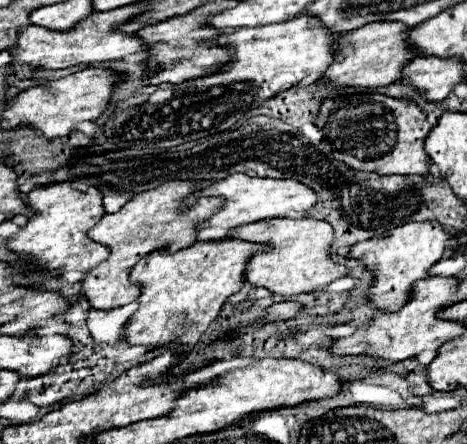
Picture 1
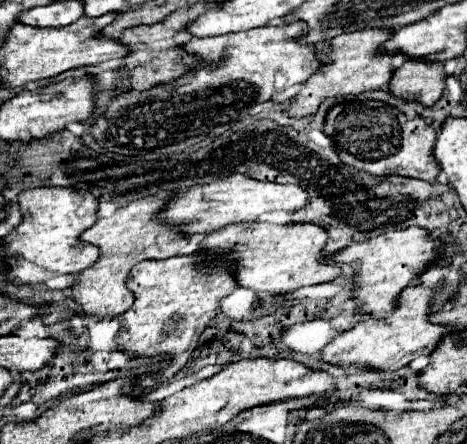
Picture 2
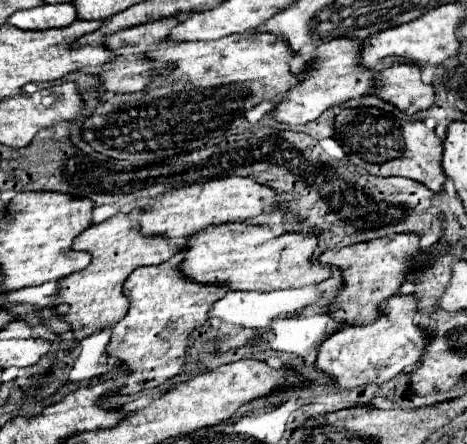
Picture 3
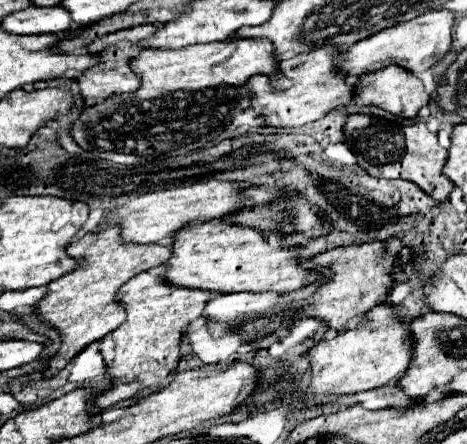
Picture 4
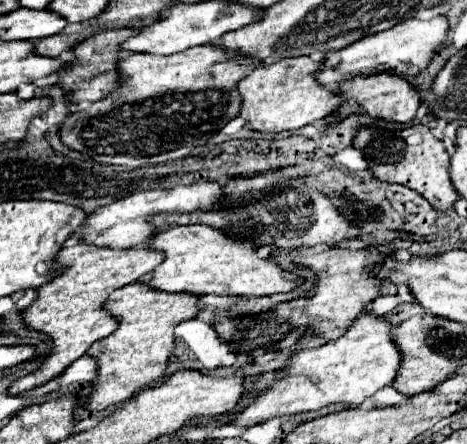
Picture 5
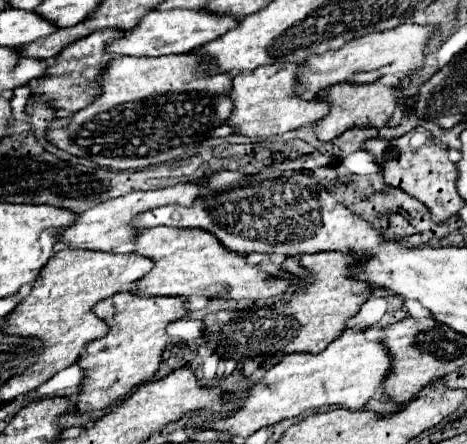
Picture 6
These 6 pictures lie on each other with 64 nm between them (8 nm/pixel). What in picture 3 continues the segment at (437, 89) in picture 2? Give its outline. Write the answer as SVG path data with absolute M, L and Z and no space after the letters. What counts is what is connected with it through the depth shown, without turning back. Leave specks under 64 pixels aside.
M396 64L378 72L374 94L406 114L426 110L434 102L434 88L422 82L414 64Z

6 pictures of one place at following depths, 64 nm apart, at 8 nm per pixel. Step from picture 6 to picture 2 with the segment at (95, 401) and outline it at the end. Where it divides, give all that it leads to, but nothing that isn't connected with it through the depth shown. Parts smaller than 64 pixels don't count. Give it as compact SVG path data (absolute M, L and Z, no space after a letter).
M192 254L156 262L144 260L132 268L126 286L136 300L132 308L122 316L122 324L118 330L118 350L128 352L132 358L160 358L160 360L168 360L162 356L174 358L182 352L194 352L202 330L216 316L220 300L236 290L236 282L232 280L232 276L228 276L228 272L224 272L224 268L212 270L212 274L204 274L200 272L200 268L192 268Z

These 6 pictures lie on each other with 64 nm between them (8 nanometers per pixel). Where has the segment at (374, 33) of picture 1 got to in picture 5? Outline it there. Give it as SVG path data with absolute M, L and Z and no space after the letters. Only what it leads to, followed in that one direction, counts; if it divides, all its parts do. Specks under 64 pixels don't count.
M298 56L280 60L276 64L260 64L252 72L248 72L238 82L238 92L242 98L240 116L246 120L246 126L254 132L276 134L284 130L296 130L316 120L326 118L336 110L336 96L332 96L326 86L316 82L316 74L320 70L320 60L310 56Z

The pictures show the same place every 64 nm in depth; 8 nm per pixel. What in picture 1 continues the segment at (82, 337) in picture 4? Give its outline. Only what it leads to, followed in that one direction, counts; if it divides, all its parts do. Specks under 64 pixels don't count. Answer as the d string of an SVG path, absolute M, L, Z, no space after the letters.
M166 182L156 190L134 196L118 212L102 216L102 220L88 232L88 238L110 248L110 256L96 268L88 270L82 282L82 296L88 300L90 308L114 310L134 302L140 294L140 288L130 282L130 270L140 258L156 250L176 252L194 244L196 224L204 220L204 216L212 216L212 212L216 212L216 200L200 200L192 212L176 212L176 204L180 204L188 192L196 192L192 182Z

